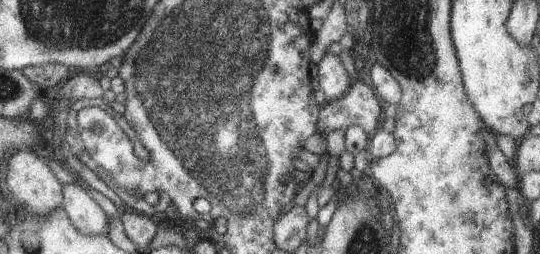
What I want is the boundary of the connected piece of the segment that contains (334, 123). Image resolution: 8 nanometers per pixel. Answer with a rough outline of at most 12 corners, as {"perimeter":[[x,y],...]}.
{"perimeter":[[357,77],[347,94],[322,106],[317,133],[361,126],[373,138],[384,103]]}

